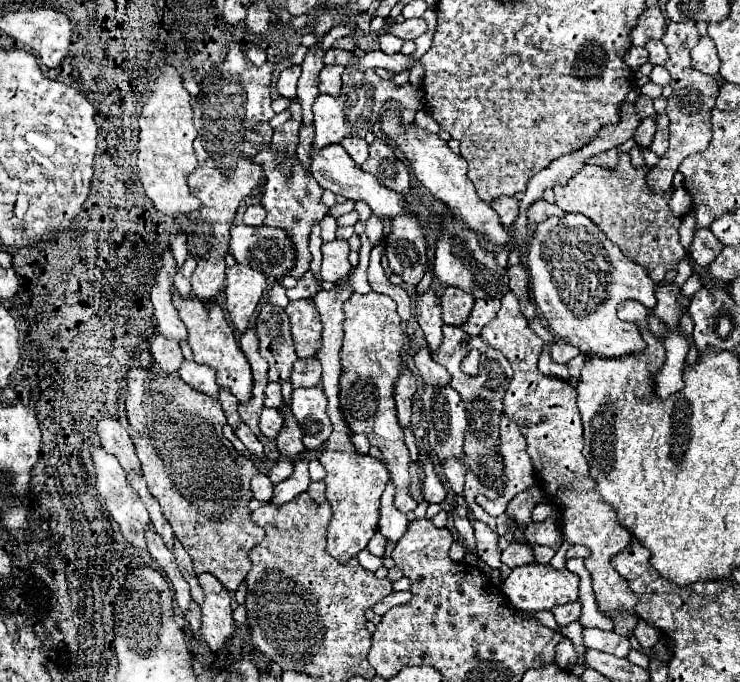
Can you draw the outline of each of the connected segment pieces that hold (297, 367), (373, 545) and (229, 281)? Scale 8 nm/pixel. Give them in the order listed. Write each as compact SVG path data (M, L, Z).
M310 357L310 359L296 359L290 381L292 381L294 389L320 385L320 363L314 357Z
M374 533L374 537L368 541L368 551L370 551L372 555L382 557L382 553L384 553L384 545L386 545L386 537L380 535L380 533Z
M236 263L226 271L226 311L234 327L244 333L262 293L266 291L266 275L248 265Z

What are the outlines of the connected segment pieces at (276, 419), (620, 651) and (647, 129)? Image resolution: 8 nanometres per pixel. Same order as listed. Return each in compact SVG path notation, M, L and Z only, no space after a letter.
M266 407L260 415L260 427L262 427L262 433L268 437L268 439L276 439L278 433L282 431L286 423L286 417L284 413L278 409L278 407Z
M584 629L582 631L584 637L584 647L592 647L604 653L612 653L616 657L626 657L630 651L630 641L624 639L622 635L614 633L614 631L602 631L602 629Z
M656 115L644 119L644 121L638 125L638 129L636 129L636 133L634 133L636 145L640 145L640 147L650 147L650 145L652 145L652 137L654 137L654 131L656 131L654 119L656 119Z

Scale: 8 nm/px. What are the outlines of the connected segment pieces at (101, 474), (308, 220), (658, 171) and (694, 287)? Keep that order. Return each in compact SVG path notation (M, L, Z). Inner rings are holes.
M94 447L94 471L98 471L98 499L102 499L102 503L106 503L106 507L110 507L110 515L114 515L114 519L138 519L138 523L140 523L140 529L142 529L142 533L145 533L145 529L147 529L150 524L152 524L151 527L153 528L153 530L156 531L156 529L154 529L154 523L152 523L152 517L150 517L150 511L148 511L148 509L150 509L150 501L152 501L154 497L150 494L147 485L145 484L146 481L142 476L141 463L140 463L140 473L135 473L135 472L126 473L126 471L124 471L124 467L122 467L122 465L120 465L120 463L118 463L118 461L116 461L116 459L112 457L112 455L108 455L108 453L106 453L106 451L102 449L102 447Z
M262 147L262 151L258 151L254 161L260 163L266 173L266 185L264 185L264 195L262 195L262 205L266 209L264 225L282 227L284 231L290 231L290 237L294 239L294 245L298 247L298 263L294 265L294 269L290 269L290 275L300 279L308 271L310 261L312 261L310 251L308 251L308 235L312 231L312 223L320 221L326 213L330 213L332 217L340 217L340 215L352 211L354 201L348 199L344 205L334 205L332 209L326 209L326 205L322 205L322 201L320 201L322 187L310 173L304 171L304 167L298 161L294 163L294 175L290 175L290 179L286 179L286 175L278 175L278 171L274 171L274 153L270 151L270 147Z
M690 21L670 23L664 37L662 37L662 43L666 45L668 55L670 55L670 59L664 67L672 75L672 89L674 91L668 97L668 107L666 107L666 115L670 119L670 147L660 157L658 165L648 169L648 175L646 175L646 183L654 195L670 193L672 177L674 177L678 165L682 163L682 159L686 159L688 155L704 151L708 147L708 141L712 139L710 111L716 105L718 83L716 83L716 77L710 77L710 75L696 71L690 63L690 49L698 43L698 39L700 39L700 35L696 31L696 25Z
M692 273L690 279L688 279L688 281L684 283L684 287L681 288L681 293L684 293L688 298L692 298L694 293L696 293L701 287L701 276L697 273Z

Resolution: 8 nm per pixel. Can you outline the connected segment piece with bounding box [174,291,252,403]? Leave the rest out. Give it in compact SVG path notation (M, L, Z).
M174 291L174 307L178 309L180 319L184 321L186 329L188 329L188 339L190 339L188 343L190 343L190 347L194 351L194 361L214 367L218 385L228 389L240 403L248 403L252 399L252 371L250 371L250 363L248 363L246 355L242 353L236 337L234 337L234 329L224 319L224 311L220 309L220 305L216 301L202 303L202 301L192 299L192 297L190 299L182 299Z

